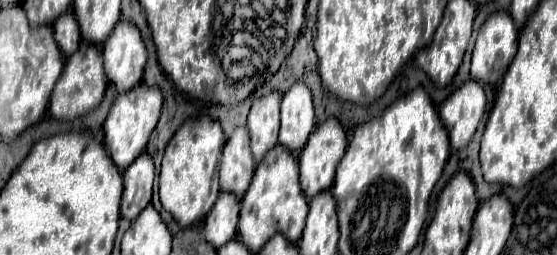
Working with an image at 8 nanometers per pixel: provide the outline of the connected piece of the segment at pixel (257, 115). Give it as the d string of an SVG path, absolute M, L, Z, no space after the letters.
M272 91L262 99L256 99L248 115L250 145L256 165L264 159L270 147L278 145L278 127L280 127L280 93Z

